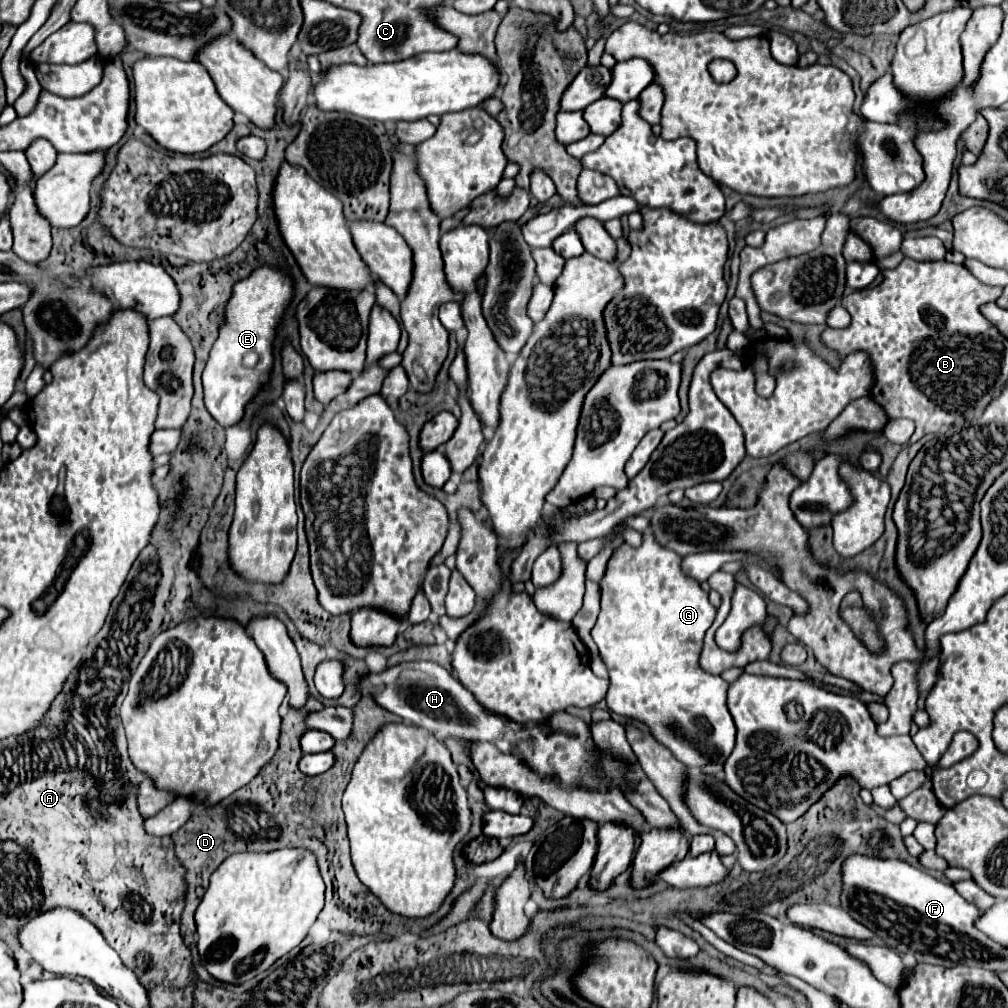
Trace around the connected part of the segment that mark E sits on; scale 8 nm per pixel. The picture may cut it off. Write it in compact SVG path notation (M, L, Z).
M260 268L254 276L248 276L234 286L234 296L226 308L226 324L220 328L220 336L212 346L202 374L204 404L220 426L234 426L242 418L248 400L264 382L268 382L268 372L272 370L274 360L274 332L290 300L292 280L284 272L272 268Z

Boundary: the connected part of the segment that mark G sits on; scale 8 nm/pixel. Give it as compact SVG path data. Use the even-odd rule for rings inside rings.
M650 532L640 548L620 546L600 582L602 610L592 638L610 674L608 708L648 724L652 736L680 762L700 768L710 762L724 764L734 750L736 728L726 708L728 682L706 674L698 664L702 638L716 608L700 584L684 576L680 560L682 556L662 548Z

